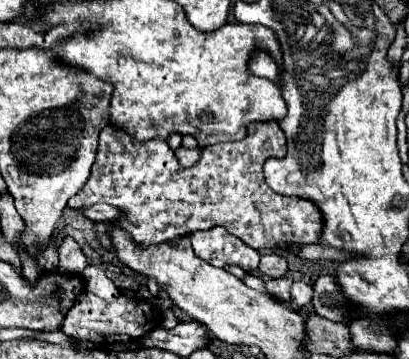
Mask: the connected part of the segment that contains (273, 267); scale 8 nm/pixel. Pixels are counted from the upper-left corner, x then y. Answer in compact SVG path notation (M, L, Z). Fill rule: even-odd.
M267 253L261 257L261 265L259 265L259 271L263 275L269 275L273 279L279 279L287 273L287 259L279 253Z

